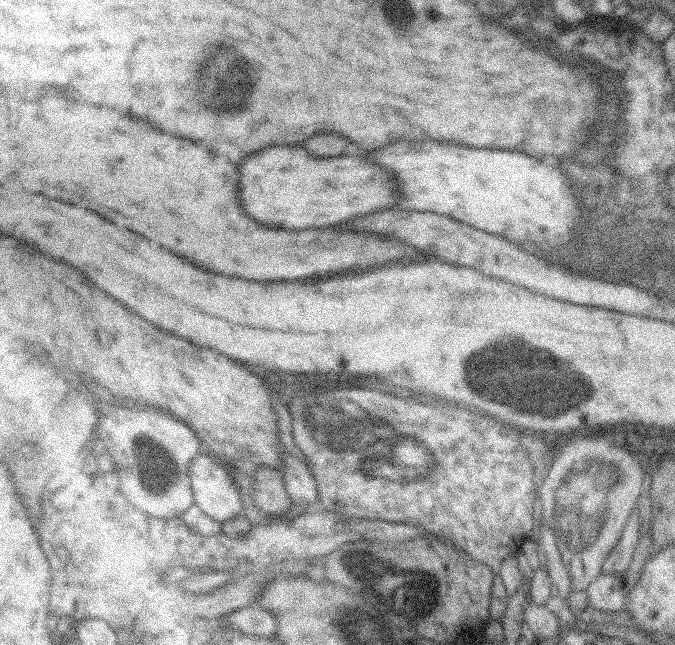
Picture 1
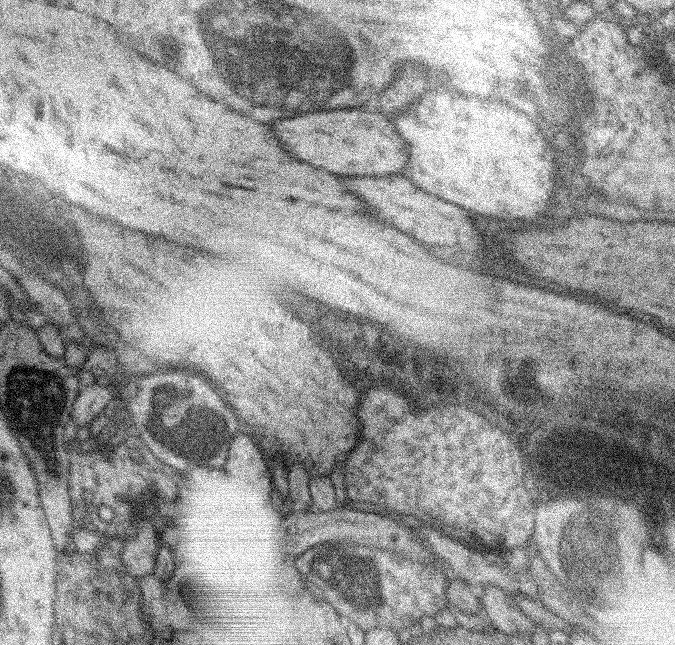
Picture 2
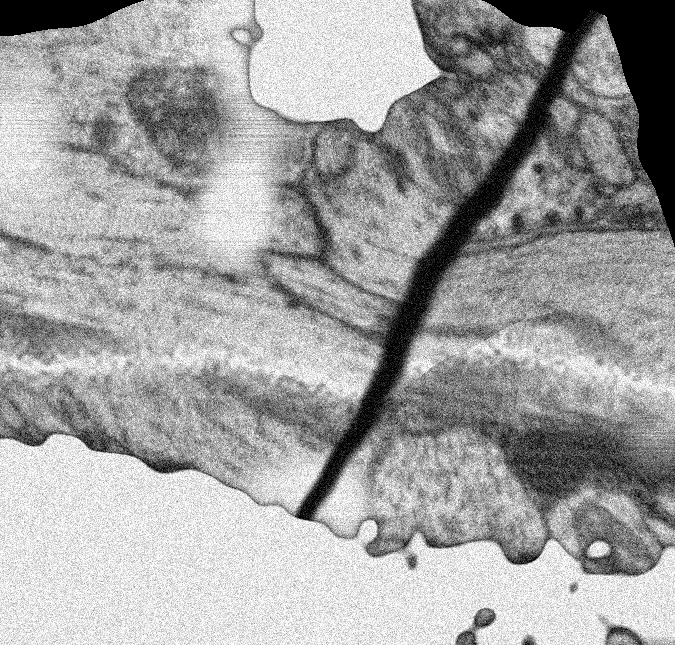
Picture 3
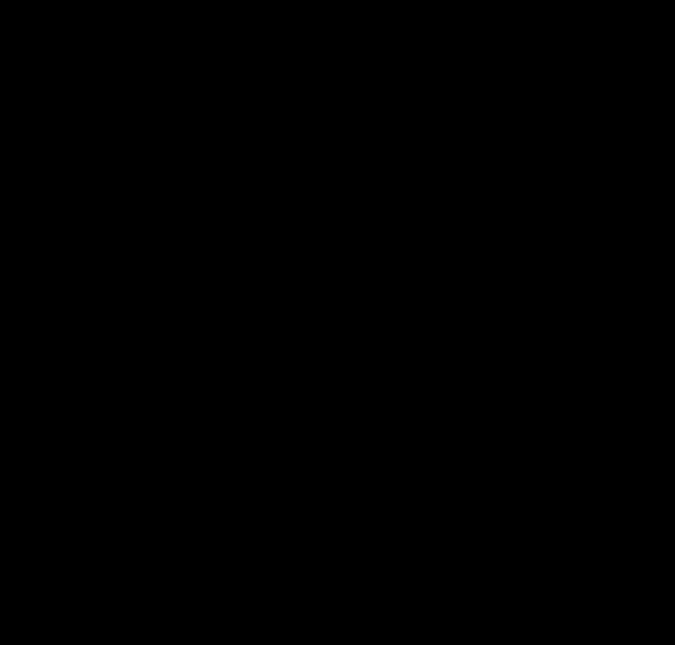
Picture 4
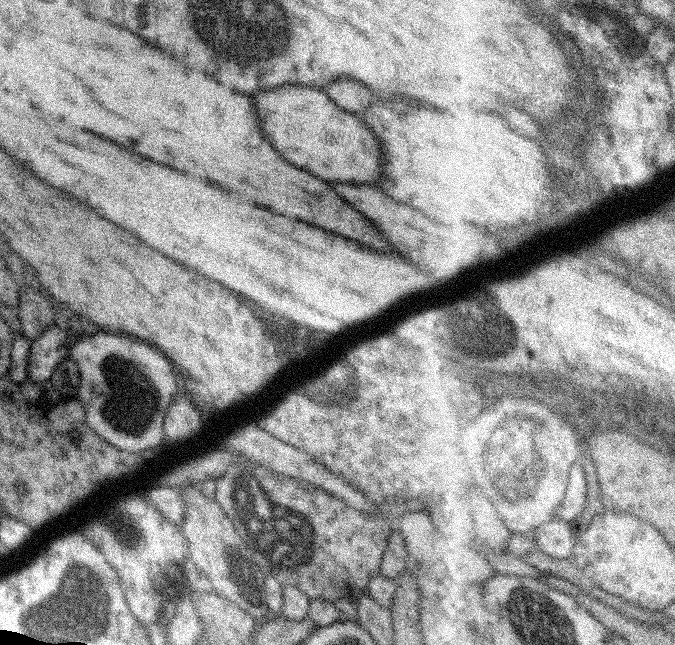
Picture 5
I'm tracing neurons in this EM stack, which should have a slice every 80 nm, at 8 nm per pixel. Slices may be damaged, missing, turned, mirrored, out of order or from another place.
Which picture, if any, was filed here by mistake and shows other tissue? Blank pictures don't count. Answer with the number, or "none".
none

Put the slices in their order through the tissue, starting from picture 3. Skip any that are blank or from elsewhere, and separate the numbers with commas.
3, 2, 5, 1

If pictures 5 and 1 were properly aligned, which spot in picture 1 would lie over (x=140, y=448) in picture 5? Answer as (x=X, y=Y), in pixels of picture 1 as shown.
(x=175, y=513)

